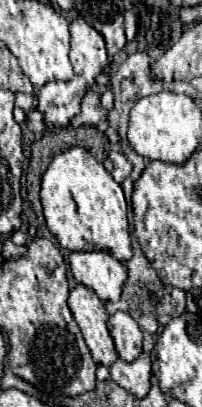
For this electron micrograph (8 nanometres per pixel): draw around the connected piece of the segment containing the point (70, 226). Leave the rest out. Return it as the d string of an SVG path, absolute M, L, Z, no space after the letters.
M71 148L55 156L43 174L41 202L47 228L57 242L71 250L109 250L119 262L131 258L127 202L123 188L85 148Z

